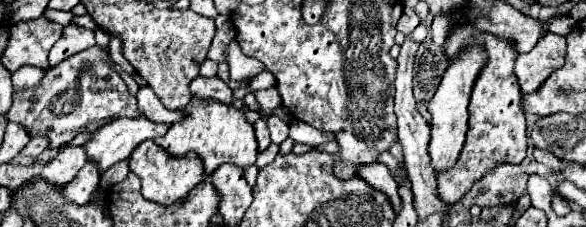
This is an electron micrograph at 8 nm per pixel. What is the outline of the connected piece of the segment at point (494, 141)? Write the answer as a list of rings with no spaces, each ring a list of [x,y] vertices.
[[[457,26],[445,42],[445,56],[453,58],[463,46],[469,46],[475,42],[485,46],[489,54],[489,62],[481,70],[473,86],[473,94],[469,102],[469,130],[467,130],[465,146],[459,154],[459,162],[455,162],[451,170],[437,174],[439,198],[443,198],[443,202],[449,202],[449,204],[459,202],[459,198],[463,198],[463,194],[467,194],[467,190],[471,190],[471,186],[479,178],[483,178],[487,172],[491,172],[495,166],[505,162],[521,164],[527,152],[525,114],[521,110],[519,80],[513,72],[513,62],[517,58],[517,52],[511,42],[505,42],[493,34],[479,32],[473,26]]]

